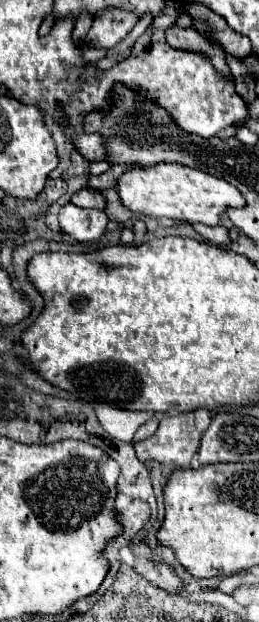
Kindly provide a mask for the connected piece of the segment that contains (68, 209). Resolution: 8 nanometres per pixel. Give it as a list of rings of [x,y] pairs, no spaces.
[[[66,203],[60,209],[60,227],[76,241],[92,241],[104,233],[108,217],[100,209],[82,209]]]

